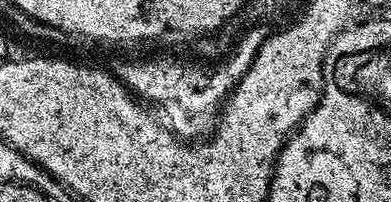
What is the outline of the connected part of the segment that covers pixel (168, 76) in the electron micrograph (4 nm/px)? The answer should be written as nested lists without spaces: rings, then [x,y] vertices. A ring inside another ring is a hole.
[[[262,24],[252,26],[237,43],[236,52],[221,65],[220,69],[194,67],[190,63],[174,61],[170,57],[144,61],[130,61],[114,57],[106,65],[111,75],[120,80],[137,98],[145,102],[152,101],[160,105],[170,105],[172,113],[170,119],[173,125],[180,127],[184,124],[182,131],[180,130],[183,138],[190,141],[202,141],[211,137],[217,130],[226,99],[246,75],[260,45],[267,40],[267,37],[268,29],[265,29]]]

